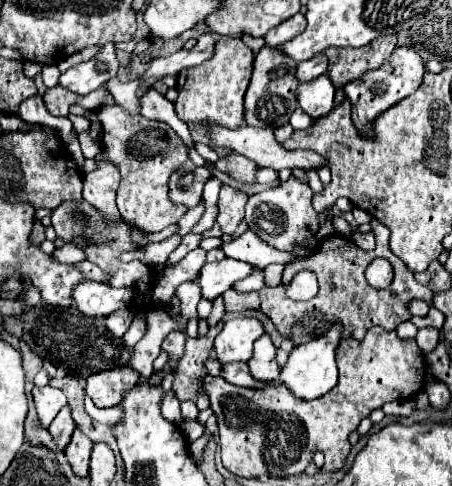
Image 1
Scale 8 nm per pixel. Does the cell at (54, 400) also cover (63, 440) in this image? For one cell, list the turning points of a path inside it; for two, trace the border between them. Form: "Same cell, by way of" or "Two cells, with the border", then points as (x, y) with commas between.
Two cells, with the border (48, 427), (51, 425), (51, 422), (55, 419), (55, 416), (57, 416), (57, 414), (66, 405), (68, 405)

